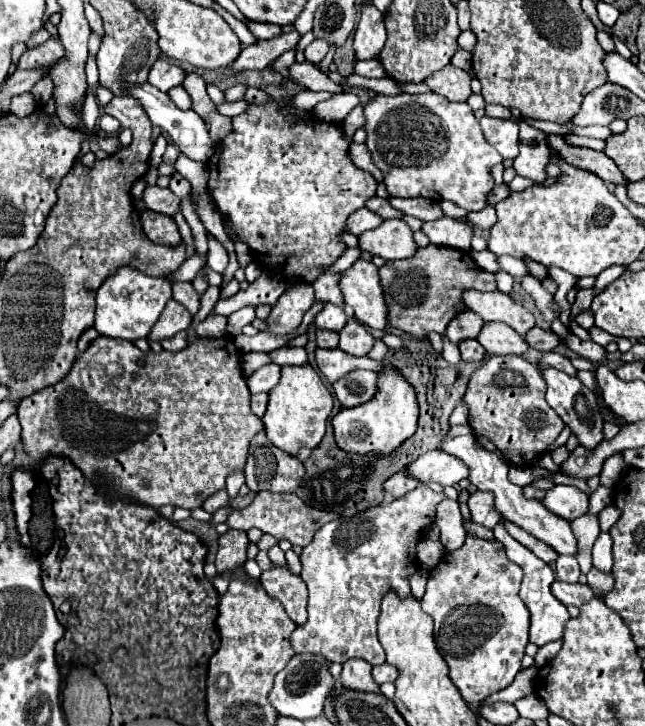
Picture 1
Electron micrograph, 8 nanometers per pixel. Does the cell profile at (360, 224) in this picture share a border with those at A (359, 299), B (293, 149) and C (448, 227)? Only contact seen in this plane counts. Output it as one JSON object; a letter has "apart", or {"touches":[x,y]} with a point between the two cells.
{"A":"apart","B":{"touches":[350,215]},"C":"apart"}

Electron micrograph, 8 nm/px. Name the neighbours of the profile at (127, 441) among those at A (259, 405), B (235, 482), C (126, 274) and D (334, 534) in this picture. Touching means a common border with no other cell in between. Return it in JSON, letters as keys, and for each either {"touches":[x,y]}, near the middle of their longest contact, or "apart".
{"A":{"touches":[251,410]},"B":{"touches":[229,474]},"C":{"touches":[116,339]},"D":"apart"}

